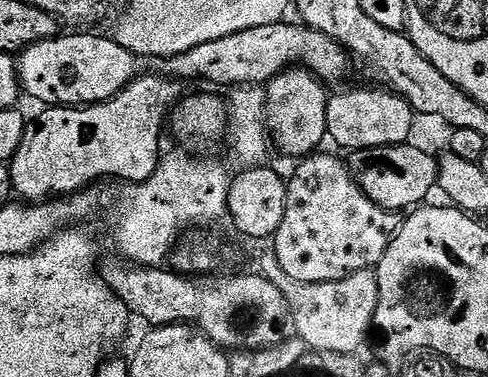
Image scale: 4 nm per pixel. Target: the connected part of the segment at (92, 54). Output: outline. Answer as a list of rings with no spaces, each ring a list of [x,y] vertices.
[[[282,21],[275,25],[259,25],[259,29],[243,29],[243,33],[231,33],[231,37],[219,37],[219,41],[207,41],[207,45],[195,45],[187,53],[172,55],[166,59],[151,59],[131,53],[111,37],[101,35],[58,34],[55,39],[39,41],[25,48],[16,60],[17,76],[21,79],[21,90],[40,105],[51,107],[84,107],[91,103],[102,103],[113,99],[133,79],[140,75],[164,75],[166,79],[186,81],[185,79],[206,79],[221,87],[236,88],[238,85],[265,85],[281,71],[289,67],[301,68],[316,75],[322,83],[337,83],[349,71],[351,56],[341,44],[336,43],[327,33],[319,33],[300,22]]]

